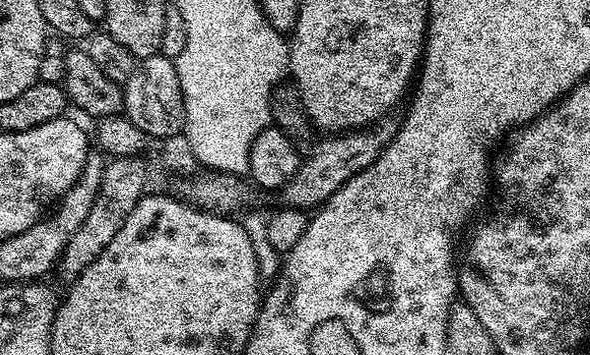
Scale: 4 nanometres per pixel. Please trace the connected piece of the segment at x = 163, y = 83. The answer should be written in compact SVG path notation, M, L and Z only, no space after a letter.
M162 53L140 61L133 74L124 81L123 106L124 115L149 138L162 140L180 135L185 121L184 98L174 61Z

